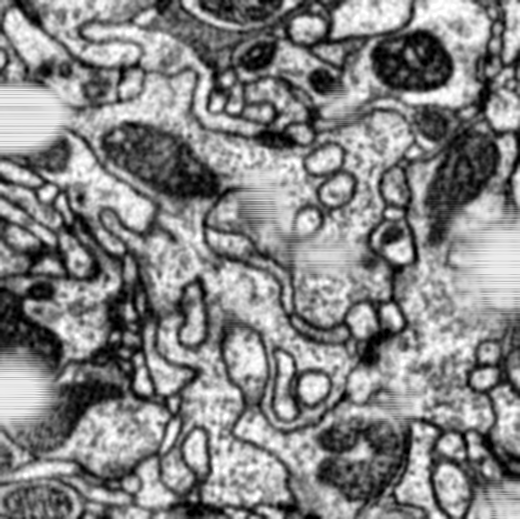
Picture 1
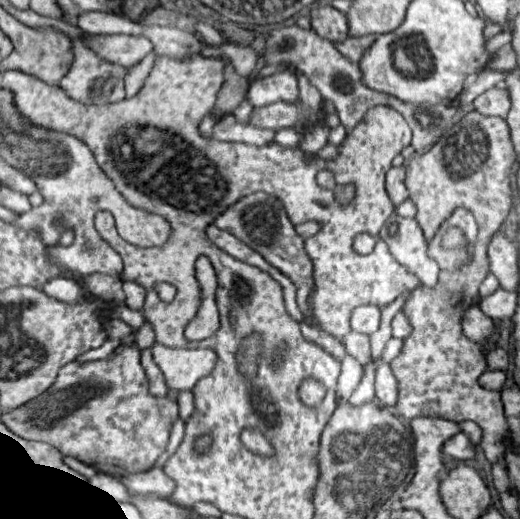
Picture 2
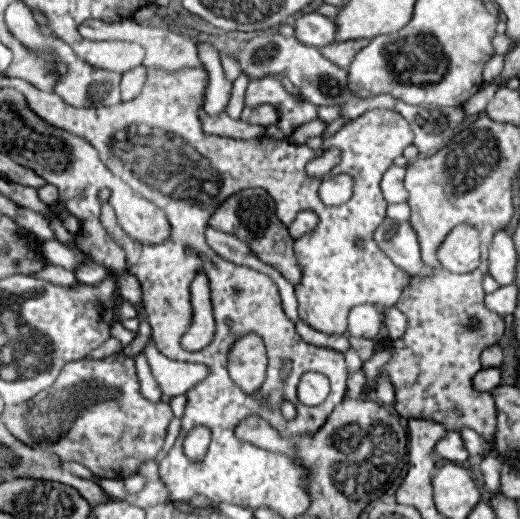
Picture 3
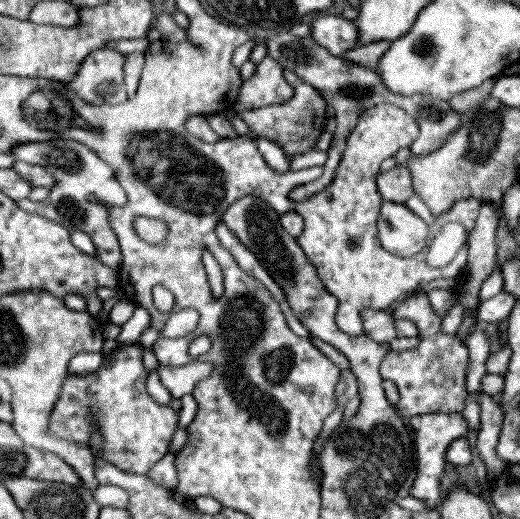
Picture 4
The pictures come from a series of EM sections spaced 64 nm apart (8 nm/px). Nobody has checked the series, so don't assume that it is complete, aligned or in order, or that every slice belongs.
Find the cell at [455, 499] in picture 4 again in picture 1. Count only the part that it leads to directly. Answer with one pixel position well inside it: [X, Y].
[454, 489]

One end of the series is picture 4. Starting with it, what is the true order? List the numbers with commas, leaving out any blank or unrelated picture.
4, 2, 3, 1

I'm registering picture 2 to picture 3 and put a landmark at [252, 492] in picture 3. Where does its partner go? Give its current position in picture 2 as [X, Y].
[252, 503]

